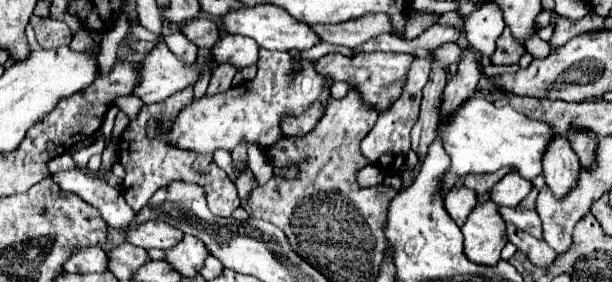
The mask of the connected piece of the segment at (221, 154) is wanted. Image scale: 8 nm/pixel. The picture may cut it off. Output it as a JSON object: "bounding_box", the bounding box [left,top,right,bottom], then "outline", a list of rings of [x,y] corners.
{"bounding_box":[213,149,237,183],"outline":[[[219,149],[215,151],[213,154],[213,158],[215,163],[222,168],[227,175],[229,176],[230,180],[235,183],[237,176],[235,175],[233,171],[233,166],[232,166],[232,158],[231,154],[227,150]]]}

